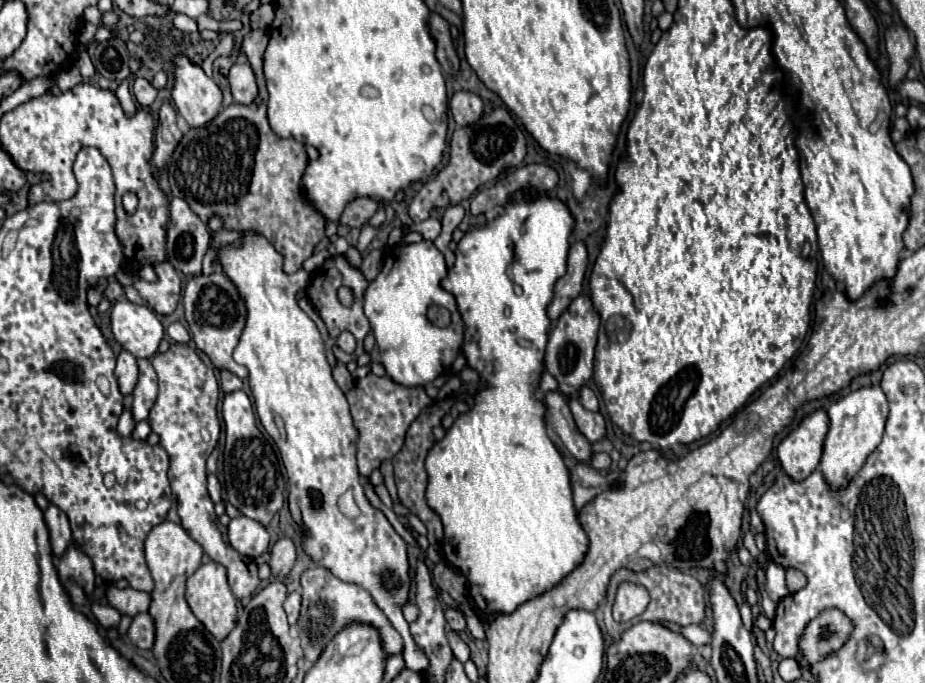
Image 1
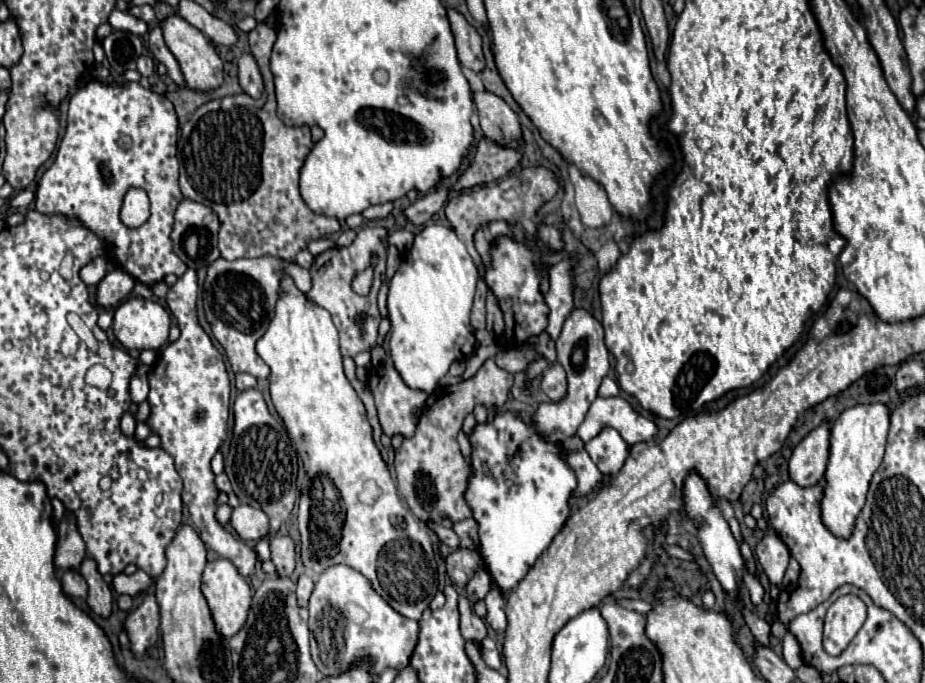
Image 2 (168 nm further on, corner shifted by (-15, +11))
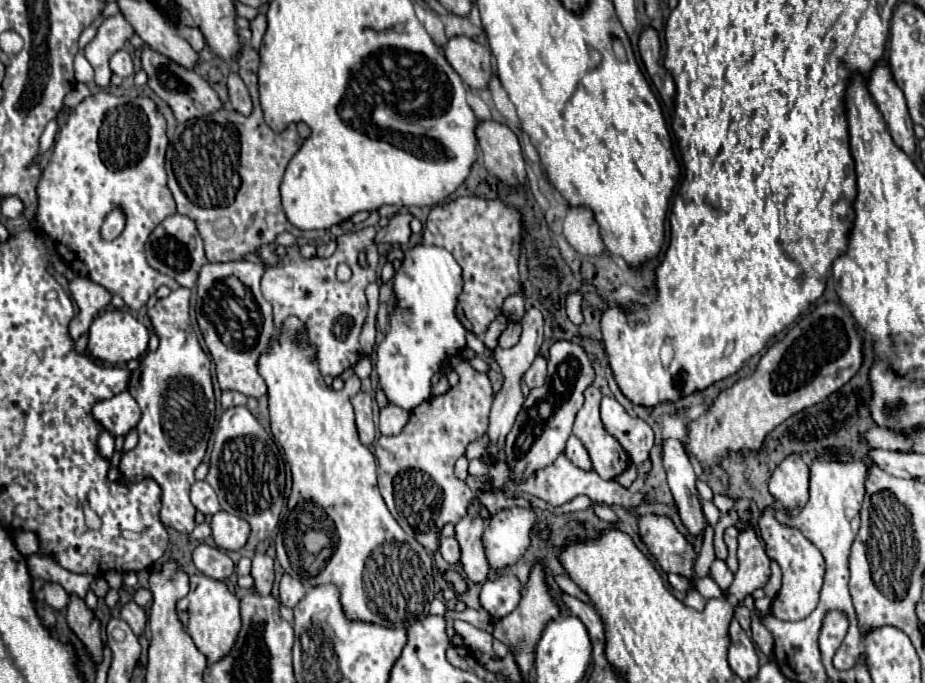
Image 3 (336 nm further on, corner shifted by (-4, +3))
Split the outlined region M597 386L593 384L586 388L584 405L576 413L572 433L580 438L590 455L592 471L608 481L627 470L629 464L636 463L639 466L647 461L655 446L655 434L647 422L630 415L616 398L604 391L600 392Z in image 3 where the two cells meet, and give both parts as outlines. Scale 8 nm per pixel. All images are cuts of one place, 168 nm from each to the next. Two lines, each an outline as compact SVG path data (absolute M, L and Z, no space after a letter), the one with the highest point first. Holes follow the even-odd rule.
M593 384L586 388L584 392L584 405L582 405L579 412L576 413L572 433L574 433L577 438L580 438L584 448L586 448L587 453L590 455L592 471L596 472L603 480L608 481L613 480L616 476L622 474L624 470L627 470L629 464L631 464L631 459L624 448L622 448L622 445L604 429L599 411L601 408L601 400L605 392L600 392L600 390L596 388L597 386L598 384Z
M604 393L602 397L599 413L604 429L622 445L631 463L639 466L649 459L655 446L655 434L647 422L630 415L608 393Z

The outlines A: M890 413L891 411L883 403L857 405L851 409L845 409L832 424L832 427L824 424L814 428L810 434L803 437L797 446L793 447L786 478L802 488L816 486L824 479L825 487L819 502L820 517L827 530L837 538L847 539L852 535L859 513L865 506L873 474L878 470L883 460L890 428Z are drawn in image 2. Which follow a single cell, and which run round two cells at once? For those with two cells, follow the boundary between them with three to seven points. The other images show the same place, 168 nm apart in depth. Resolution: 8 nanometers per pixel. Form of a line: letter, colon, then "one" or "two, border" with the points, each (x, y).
A: two, border (831, 427), (829, 429), (828, 458), (824, 470), (824, 478)

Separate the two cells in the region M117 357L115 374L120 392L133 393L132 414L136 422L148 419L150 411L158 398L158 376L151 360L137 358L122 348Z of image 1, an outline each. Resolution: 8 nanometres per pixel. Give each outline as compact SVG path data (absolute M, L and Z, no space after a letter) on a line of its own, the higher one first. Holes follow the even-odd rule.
M122 348L120 355L117 357L117 365L115 374L118 378L120 392L123 395L133 393L138 384L139 368L137 365L137 357L134 357L130 351Z
M137 358L139 368L138 384L133 392L132 414L136 422L148 419L150 411L158 398L158 376L151 360Z

